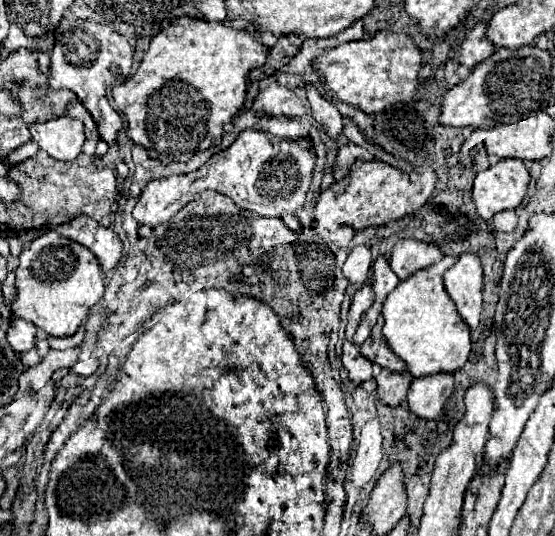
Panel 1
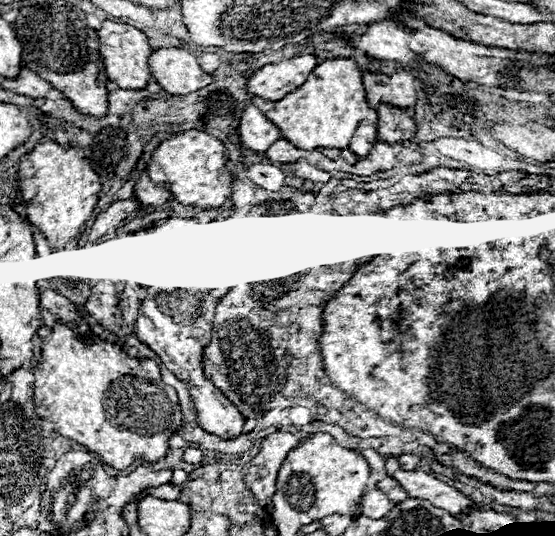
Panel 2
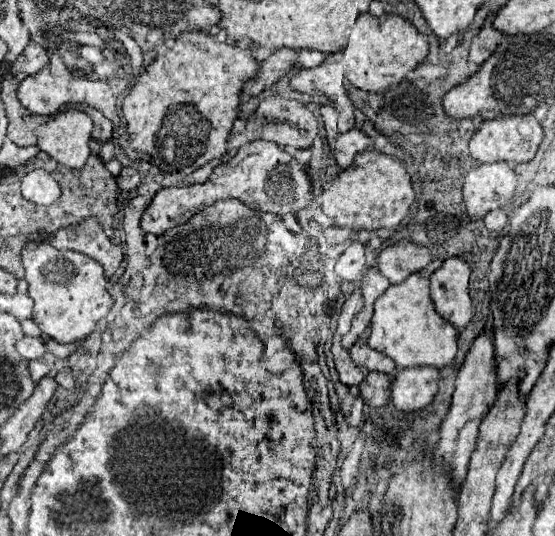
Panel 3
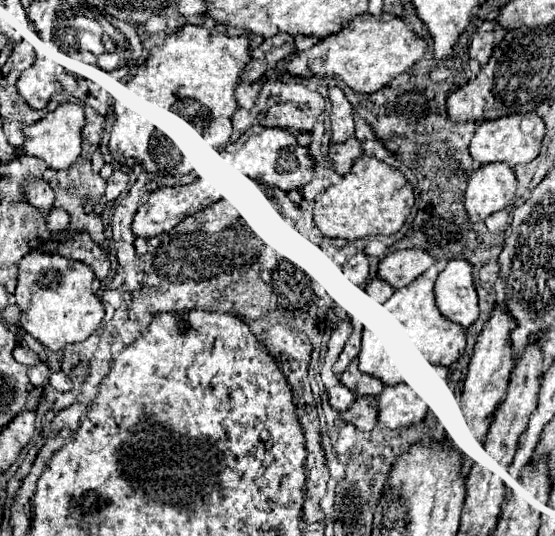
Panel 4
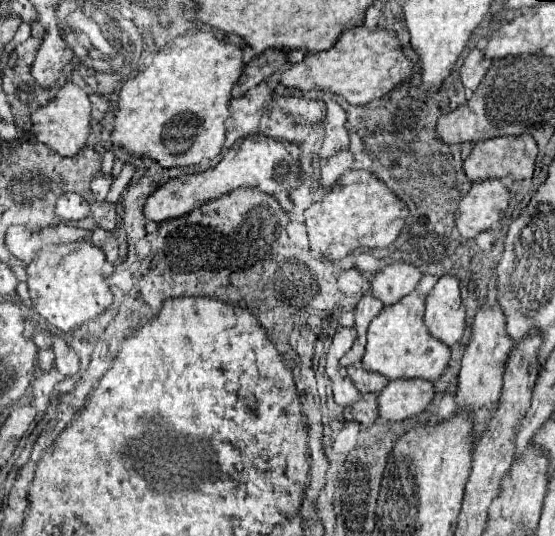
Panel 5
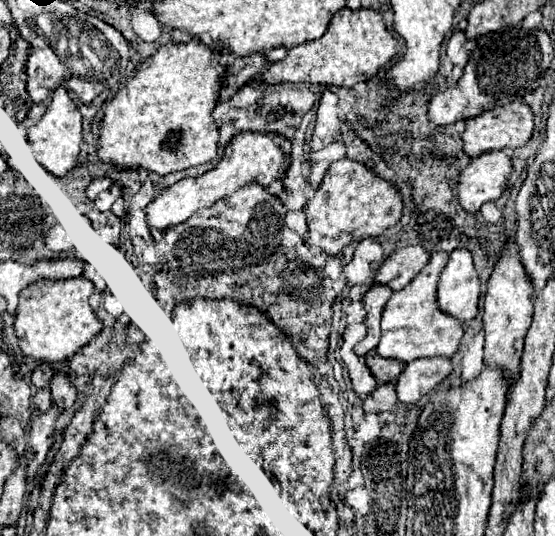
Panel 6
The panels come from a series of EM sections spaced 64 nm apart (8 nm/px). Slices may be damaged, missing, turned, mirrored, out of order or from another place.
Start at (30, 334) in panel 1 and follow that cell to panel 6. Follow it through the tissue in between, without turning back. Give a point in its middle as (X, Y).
(41, 377)

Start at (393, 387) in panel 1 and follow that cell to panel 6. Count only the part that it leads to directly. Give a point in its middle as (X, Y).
(384, 398)

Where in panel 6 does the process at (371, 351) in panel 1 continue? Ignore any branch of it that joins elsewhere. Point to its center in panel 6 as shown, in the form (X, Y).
(387, 371)

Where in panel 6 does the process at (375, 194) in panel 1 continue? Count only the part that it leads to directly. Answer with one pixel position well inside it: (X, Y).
(352, 202)

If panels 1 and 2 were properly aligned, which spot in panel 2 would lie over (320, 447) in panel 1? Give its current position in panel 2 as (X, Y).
(460, 197)

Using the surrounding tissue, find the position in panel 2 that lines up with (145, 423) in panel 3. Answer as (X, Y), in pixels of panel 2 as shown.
(439, 384)

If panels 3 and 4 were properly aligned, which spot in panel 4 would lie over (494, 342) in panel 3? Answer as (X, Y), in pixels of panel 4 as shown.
(504, 337)

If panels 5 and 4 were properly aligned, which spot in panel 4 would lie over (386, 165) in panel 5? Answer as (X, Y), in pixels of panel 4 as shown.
(390, 154)

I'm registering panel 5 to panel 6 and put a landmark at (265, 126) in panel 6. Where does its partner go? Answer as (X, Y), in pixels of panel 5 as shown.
(270, 132)

